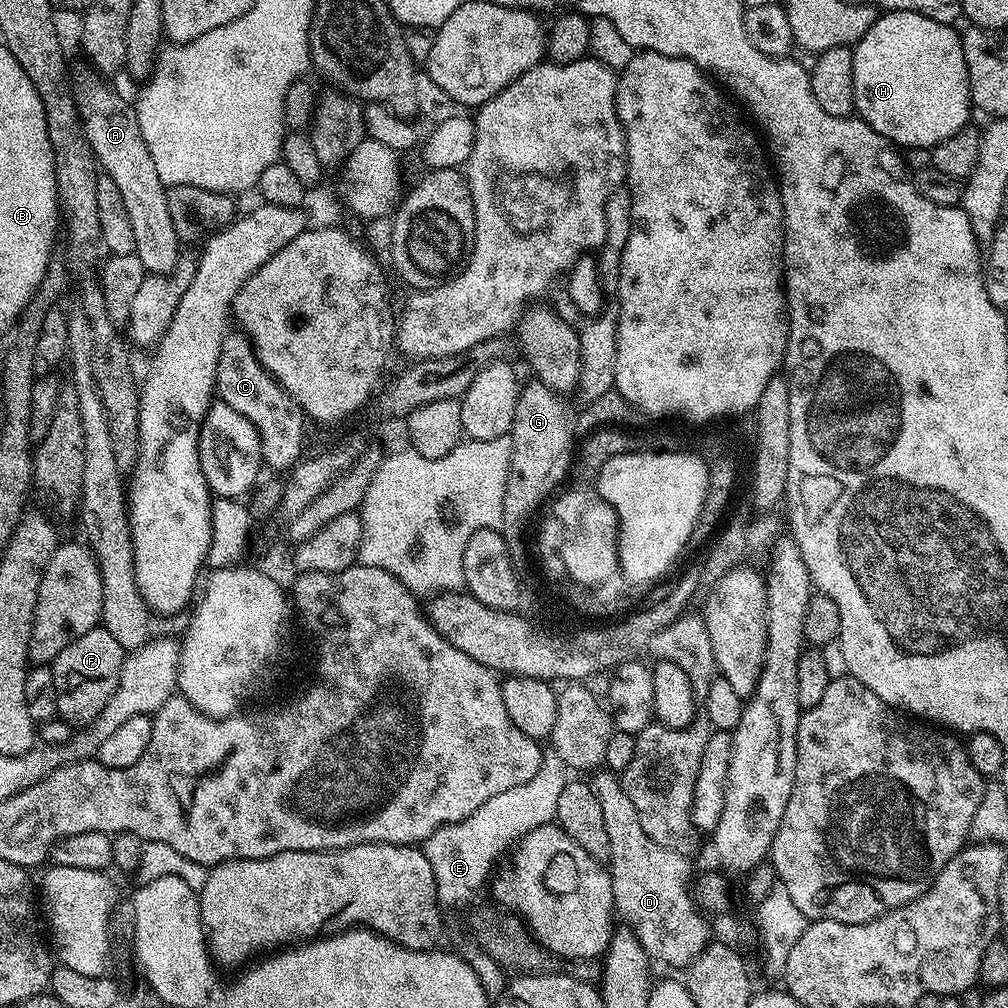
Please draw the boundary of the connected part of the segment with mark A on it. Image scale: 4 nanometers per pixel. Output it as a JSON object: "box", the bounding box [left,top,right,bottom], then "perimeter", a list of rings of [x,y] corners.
{"box":[74,71,182,276],"perimeter":[[[87,71],[74,80],[80,125],[96,156],[99,171],[109,176],[122,193],[122,202],[130,213],[130,227],[134,229],[134,254],[142,262],[145,273],[153,276],[175,273],[182,259],[182,241],[174,230],[174,222],[170,222],[170,210],[166,210],[166,186],[162,178],[158,178],[154,158],[150,158],[150,146],[146,146],[146,138],[142,138],[142,126],[138,126],[135,107],[129,101],[127,104],[114,89],[107,88],[95,71]]]}

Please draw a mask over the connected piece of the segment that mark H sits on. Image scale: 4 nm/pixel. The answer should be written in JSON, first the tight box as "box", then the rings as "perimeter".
{"box":[852,12,973,149],"perimeter":[[[884,12],[877,15],[874,26],[856,43],[852,48],[852,57],[854,58],[854,102],[855,111],[859,119],[864,120],[870,125],[879,136],[886,137],[893,145],[901,149],[912,147],[932,149],[935,144],[958,134],[969,123],[968,112],[973,111],[972,95],[968,89],[968,71],[966,70],[966,58],[962,50],[962,36],[959,31],[950,24],[934,22],[934,18],[926,18],[917,12]]]}

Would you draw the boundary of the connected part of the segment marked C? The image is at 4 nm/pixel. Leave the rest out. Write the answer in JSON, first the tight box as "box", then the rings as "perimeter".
{"box":[215,334,304,473],"perimeter":[[[240,334],[225,336],[216,371],[215,395],[219,403],[231,406],[242,414],[258,430],[262,446],[262,461],[276,472],[287,473],[296,467],[304,448],[304,424],[302,409],[290,398],[290,394],[262,366],[252,351],[252,345]]]}

